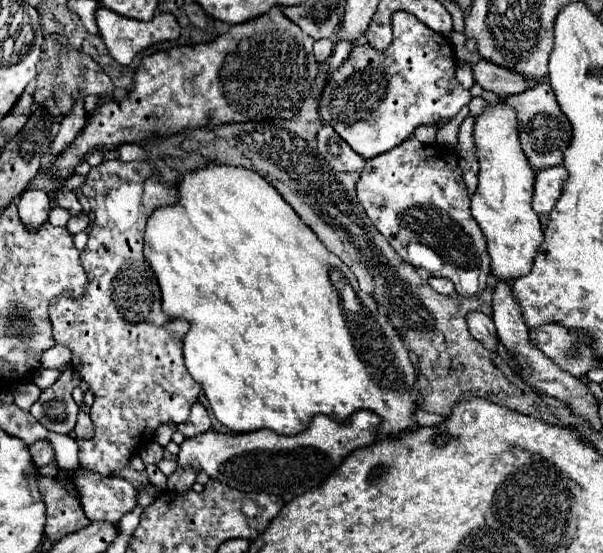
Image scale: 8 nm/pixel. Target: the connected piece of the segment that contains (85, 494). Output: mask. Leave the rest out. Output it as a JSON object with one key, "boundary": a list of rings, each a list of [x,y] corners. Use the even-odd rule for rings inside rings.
{"boundary":[[[77,469],[73,481],[89,521],[119,523],[119,519],[137,505],[135,487],[123,477],[105,477]]]}

